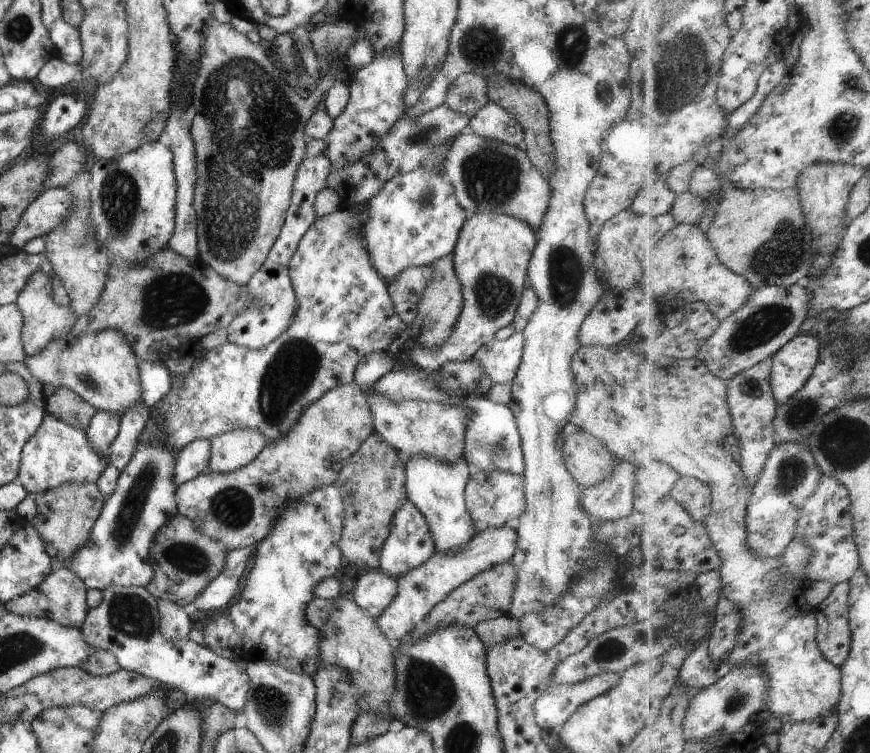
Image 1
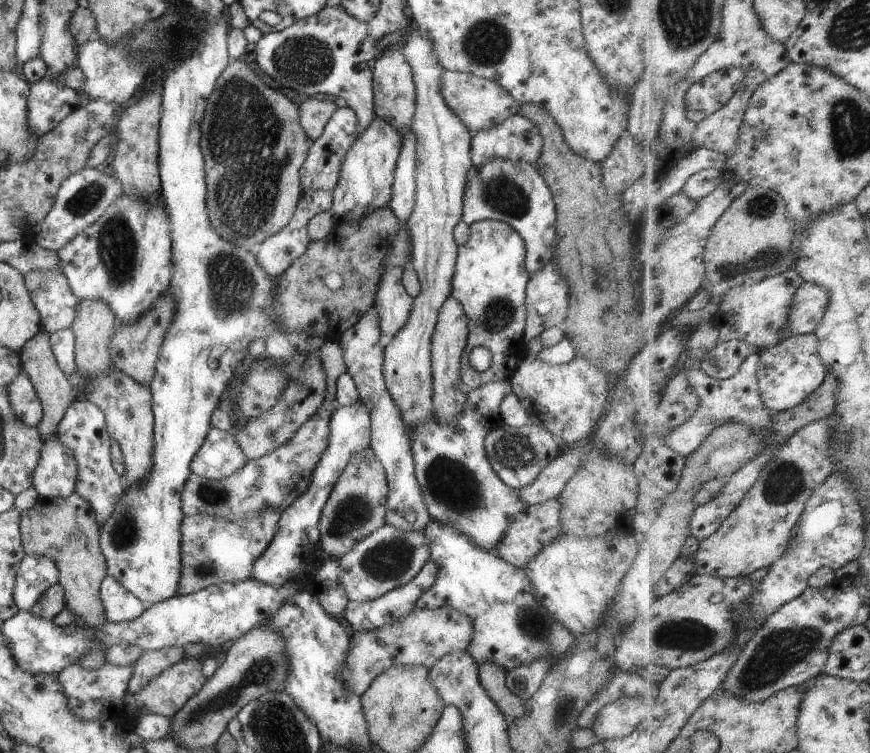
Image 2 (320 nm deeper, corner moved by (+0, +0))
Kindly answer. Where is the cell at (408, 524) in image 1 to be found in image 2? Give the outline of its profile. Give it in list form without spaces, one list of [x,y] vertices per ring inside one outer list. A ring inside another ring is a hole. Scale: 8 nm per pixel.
[[[371,307],[353,326],[342,332],[338,346],[341,348],[345,373],[353,379],[359,402],[369,411],[370,447],[386,474],[388,493],[385,501],[385,522],[402,531],[418,531],[423,530],[431,518],[414,477],[414,458],[401,413],[385,388],[382,375],[383,343],[377,312]]]

